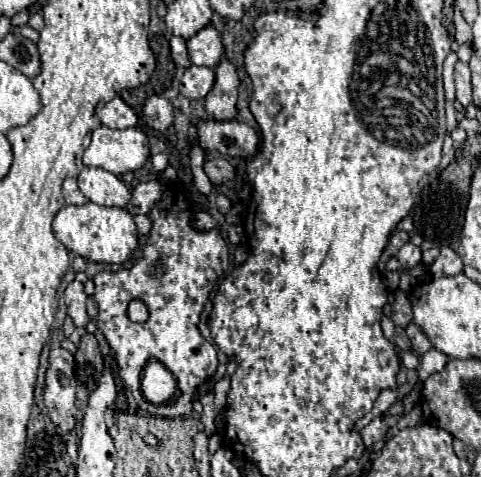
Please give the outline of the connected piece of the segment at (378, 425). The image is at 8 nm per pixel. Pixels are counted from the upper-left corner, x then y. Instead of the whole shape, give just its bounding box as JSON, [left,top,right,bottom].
[360,417,386,447]

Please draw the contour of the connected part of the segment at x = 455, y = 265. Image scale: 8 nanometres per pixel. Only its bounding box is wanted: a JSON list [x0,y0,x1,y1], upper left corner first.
[430,247,464,277]

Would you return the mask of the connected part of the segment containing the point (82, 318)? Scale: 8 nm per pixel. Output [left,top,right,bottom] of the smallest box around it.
[64,281,90,327]

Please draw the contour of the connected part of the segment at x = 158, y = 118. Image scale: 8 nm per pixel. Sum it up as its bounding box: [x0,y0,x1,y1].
[144,95,174,131]

